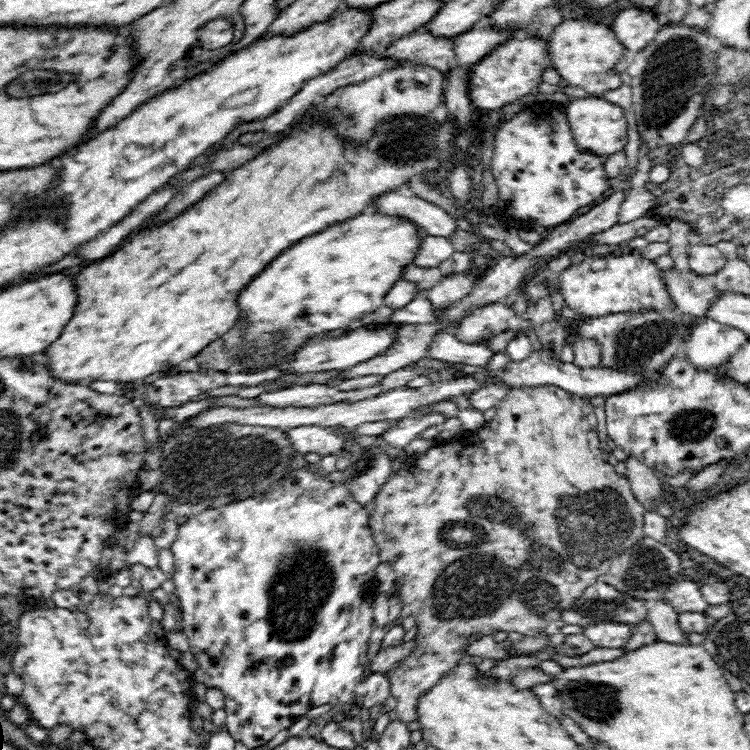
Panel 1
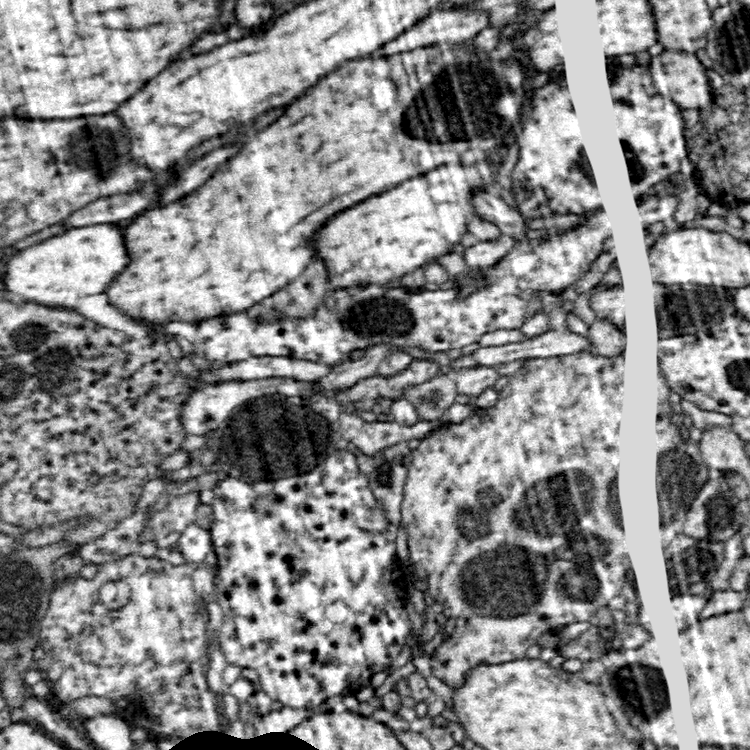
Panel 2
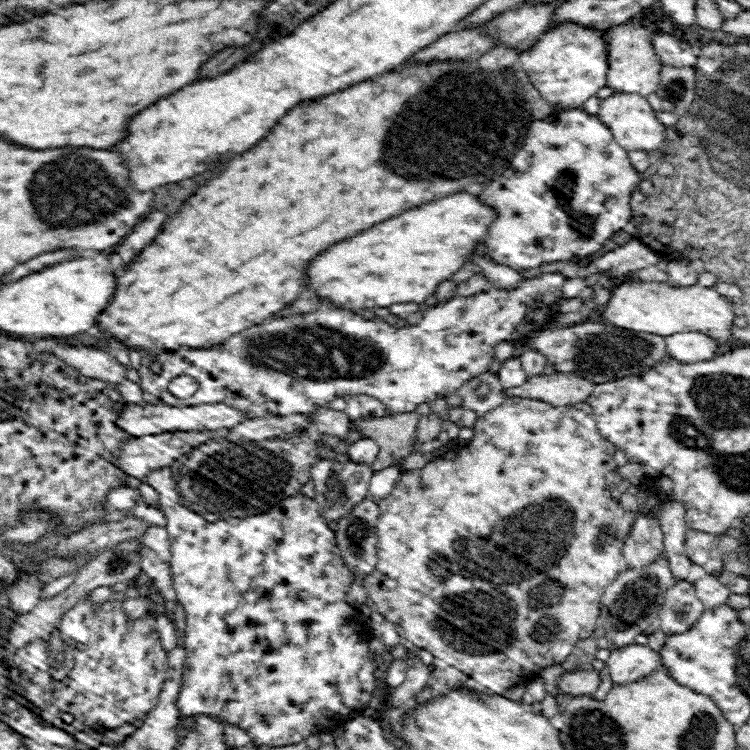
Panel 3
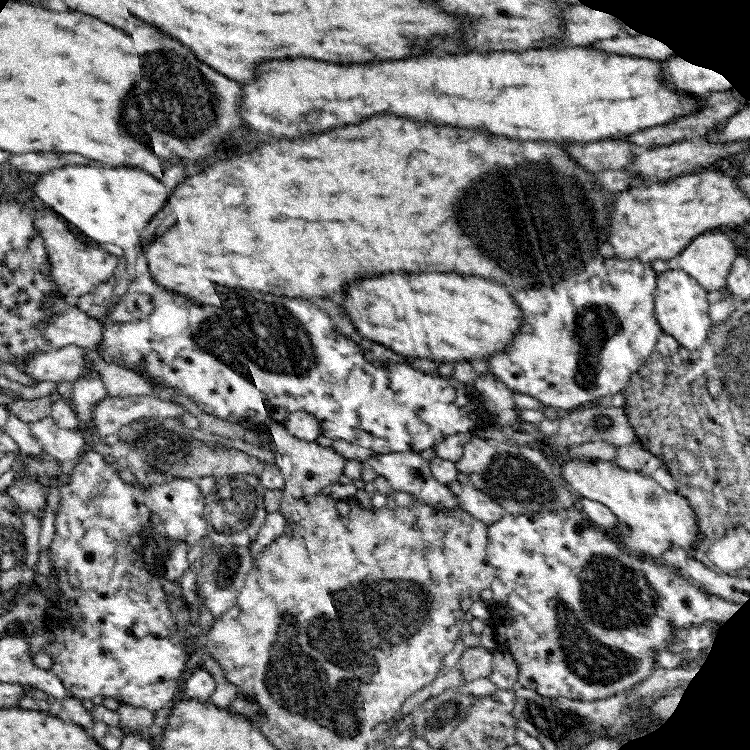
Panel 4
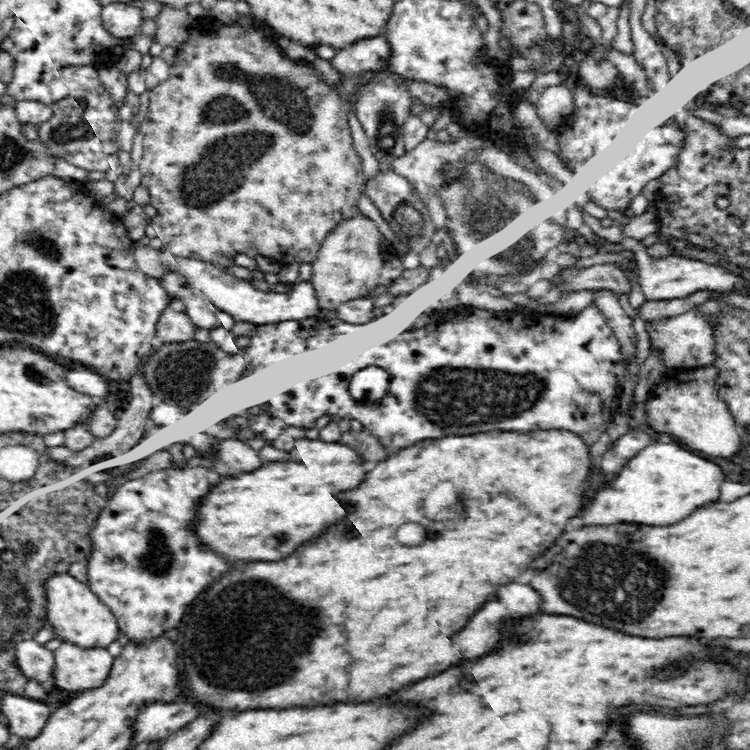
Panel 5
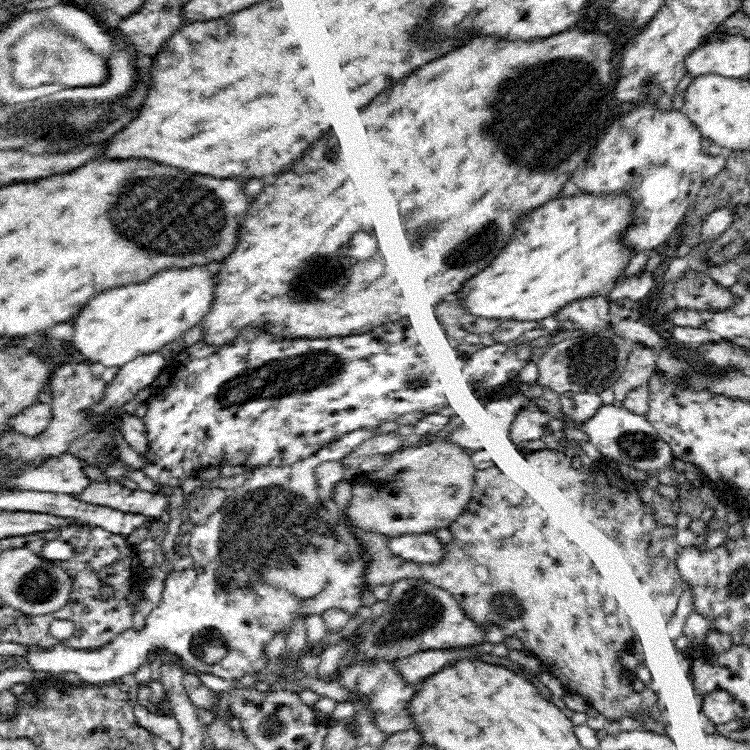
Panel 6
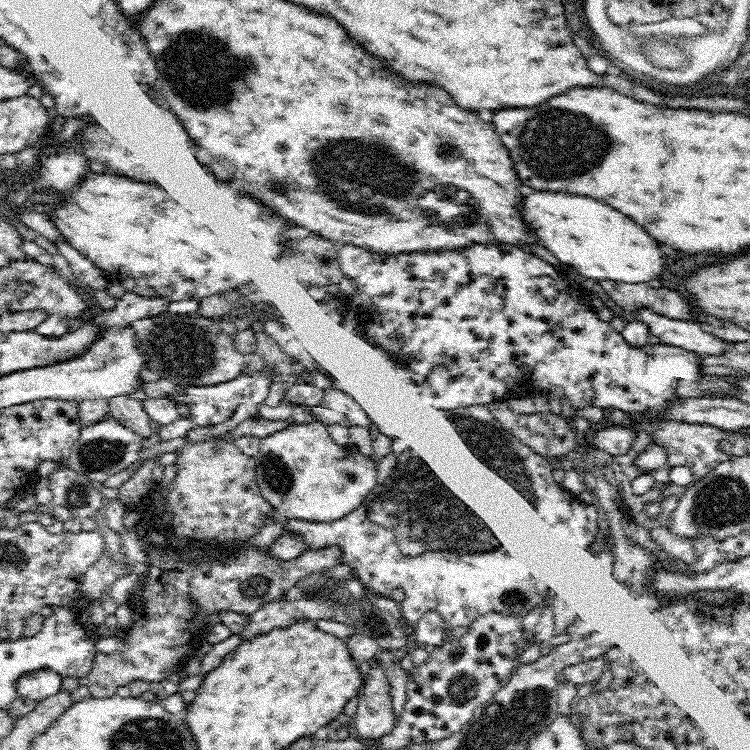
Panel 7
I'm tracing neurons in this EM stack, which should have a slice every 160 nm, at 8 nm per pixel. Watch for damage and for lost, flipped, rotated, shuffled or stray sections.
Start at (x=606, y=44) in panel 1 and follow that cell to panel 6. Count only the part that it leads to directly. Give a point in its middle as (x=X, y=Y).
(x=727, y=56)

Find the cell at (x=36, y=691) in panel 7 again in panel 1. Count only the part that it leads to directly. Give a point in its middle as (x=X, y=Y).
(x=609, y=634)

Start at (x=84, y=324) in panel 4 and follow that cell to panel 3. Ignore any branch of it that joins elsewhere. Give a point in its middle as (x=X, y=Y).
(x=139, y=420)

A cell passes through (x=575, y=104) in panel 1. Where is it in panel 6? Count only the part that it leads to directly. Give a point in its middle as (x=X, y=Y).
(x=729, y=110)

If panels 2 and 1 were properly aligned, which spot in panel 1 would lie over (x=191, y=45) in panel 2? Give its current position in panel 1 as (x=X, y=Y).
(x=155, y=87)

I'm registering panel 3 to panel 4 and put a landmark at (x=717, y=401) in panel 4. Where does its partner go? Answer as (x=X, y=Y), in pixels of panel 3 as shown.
(x=724, y=190)

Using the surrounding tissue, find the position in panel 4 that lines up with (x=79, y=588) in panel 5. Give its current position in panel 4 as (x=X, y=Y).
(x=683, y=340)

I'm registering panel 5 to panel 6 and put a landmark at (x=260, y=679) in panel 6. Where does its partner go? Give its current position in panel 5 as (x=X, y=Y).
(x=537, y=78)

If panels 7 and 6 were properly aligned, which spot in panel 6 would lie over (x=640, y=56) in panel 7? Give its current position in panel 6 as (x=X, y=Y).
(x=94, y=127)

